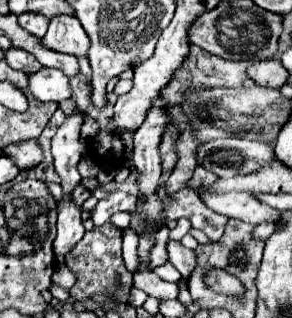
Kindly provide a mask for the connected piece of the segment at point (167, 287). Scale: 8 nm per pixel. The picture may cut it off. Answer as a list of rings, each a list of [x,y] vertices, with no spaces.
[[[136,272],[134,274],[134,286],[144,290],[148,296],[154,298],[178,298],[180,286],[178,282],[164,282],[154,272]]]

